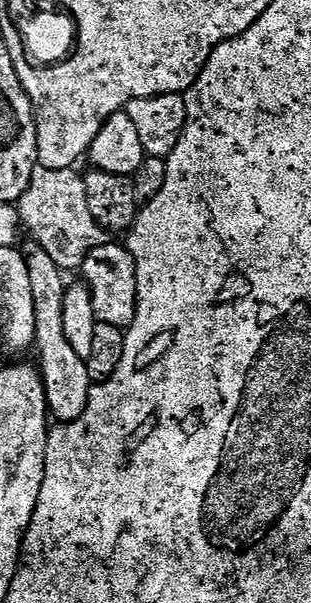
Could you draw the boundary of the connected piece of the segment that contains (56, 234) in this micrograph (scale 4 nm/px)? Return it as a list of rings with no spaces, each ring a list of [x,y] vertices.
[[[75,167],[63,171],[41,171],[33,175],[31,185],[24,197],[18,201],[18,211],[23,227],[28,227],[30,235],[43,255],[49,256],[61,270],[67,268],[83,269],[84,257],[93,248],[109,243],[110,236],[94,222],[90,206],[86,202],[84,176],[76,173]]]

